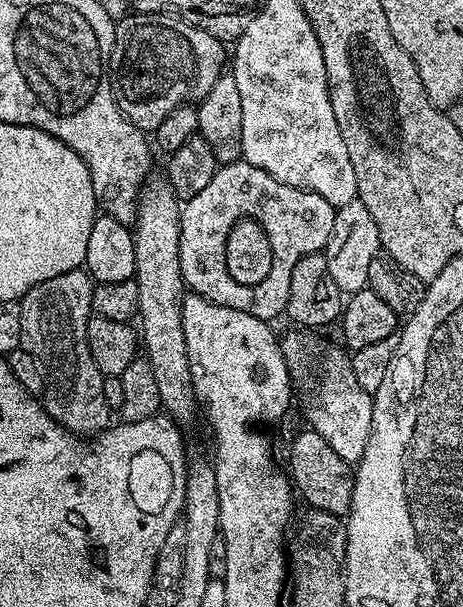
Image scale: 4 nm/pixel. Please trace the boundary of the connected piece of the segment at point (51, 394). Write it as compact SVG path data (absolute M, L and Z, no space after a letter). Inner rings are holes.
M80 267L65 271L65 275L57 275L54 279L45 279L45 283L37 283L37 287L29 290L17 305L21 319L21 348L33 355L33 359L43 371L43 410L72 435L98 435L113 421L112 410L108 409L105 403L104 376L101 371L97 371L97 363L93 363L93 355L89 355L87 342L87 318L92 316L91 300L95 287L96 282L92 281L91 274L86 268Z

